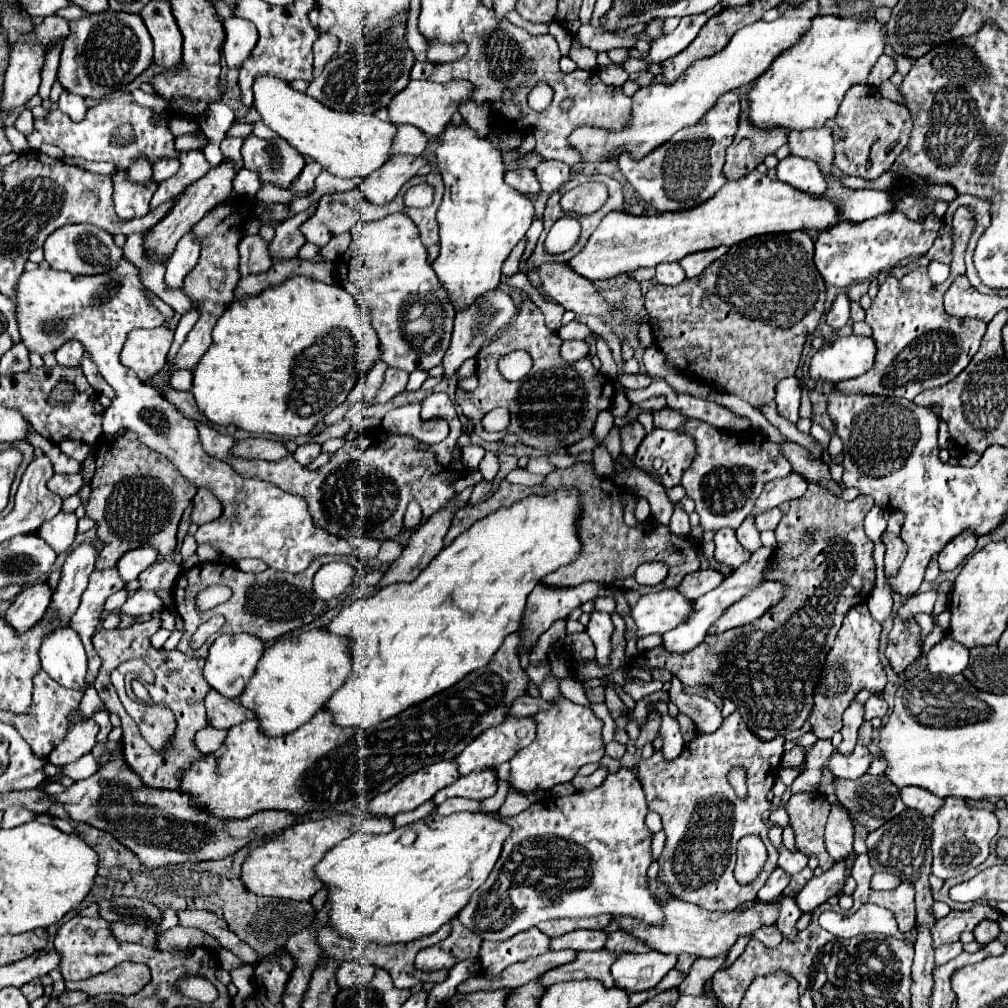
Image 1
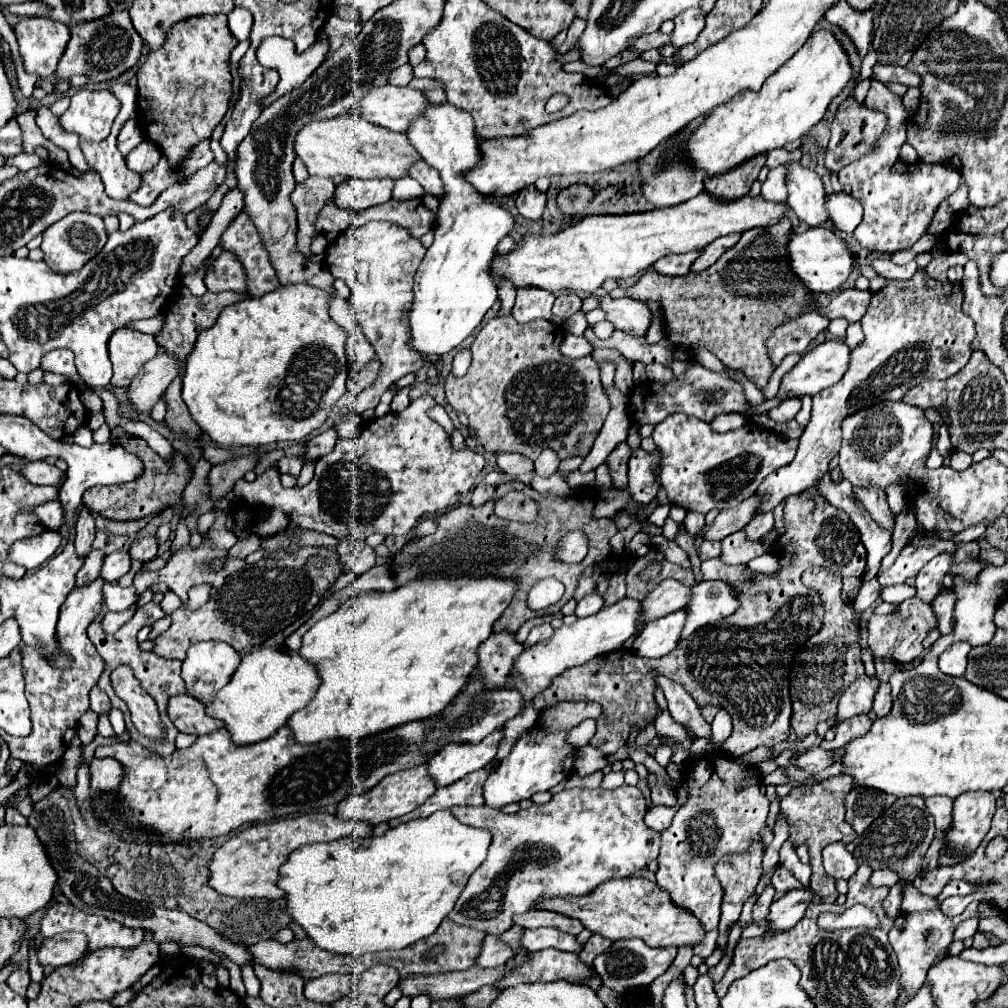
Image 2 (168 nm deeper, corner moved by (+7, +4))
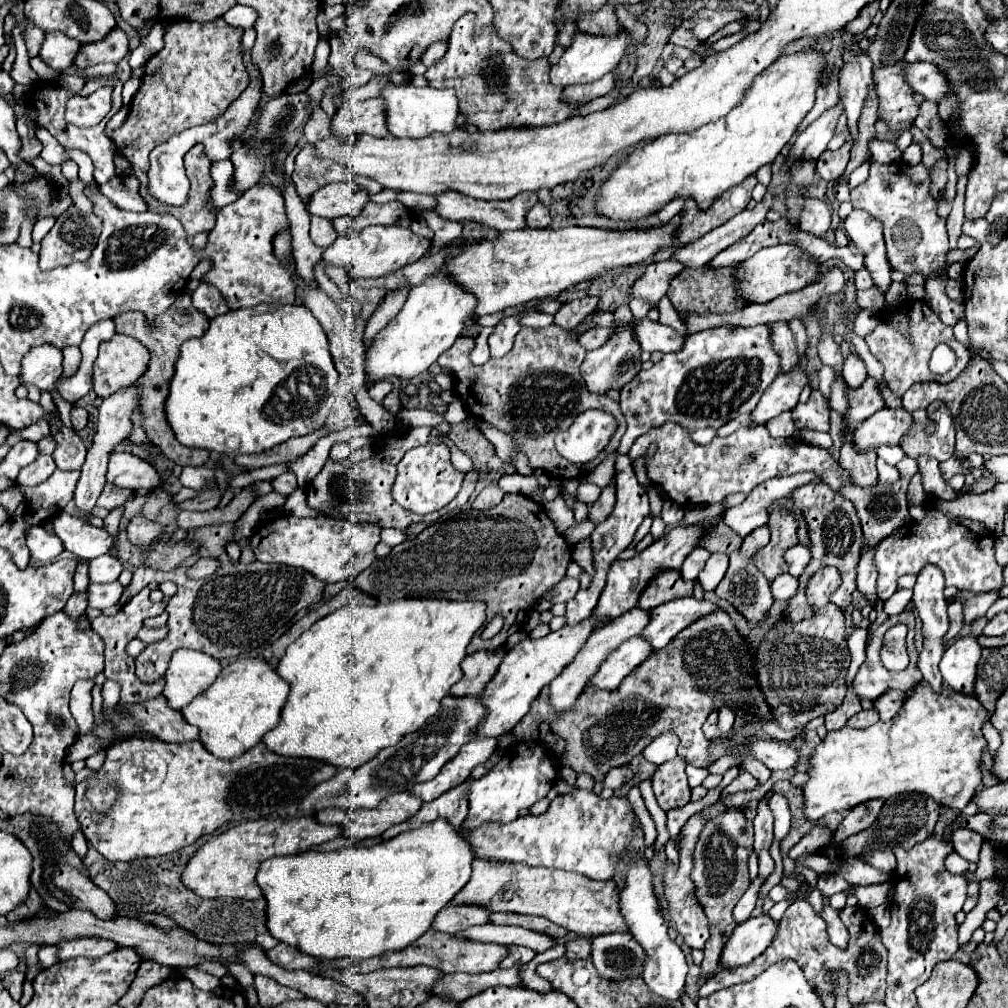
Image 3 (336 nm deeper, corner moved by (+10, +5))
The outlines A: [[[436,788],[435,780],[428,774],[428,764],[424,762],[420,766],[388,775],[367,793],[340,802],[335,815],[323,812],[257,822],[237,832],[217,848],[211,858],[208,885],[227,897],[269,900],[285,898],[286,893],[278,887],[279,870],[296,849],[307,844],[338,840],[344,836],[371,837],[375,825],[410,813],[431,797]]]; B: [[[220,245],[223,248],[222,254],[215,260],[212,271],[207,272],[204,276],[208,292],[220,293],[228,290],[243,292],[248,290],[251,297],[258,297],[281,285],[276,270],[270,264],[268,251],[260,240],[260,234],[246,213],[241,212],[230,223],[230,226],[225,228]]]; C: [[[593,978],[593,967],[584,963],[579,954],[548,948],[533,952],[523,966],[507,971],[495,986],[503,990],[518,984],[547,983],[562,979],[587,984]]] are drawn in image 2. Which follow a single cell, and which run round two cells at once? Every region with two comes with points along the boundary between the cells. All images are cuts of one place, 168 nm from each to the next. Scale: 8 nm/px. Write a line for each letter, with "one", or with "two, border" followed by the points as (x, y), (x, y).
A: two, border (335, 814), (347, 819), (367, 821), (373, 826)
B: two, border (223, 250), (231, 250), (243, 266), (246, 274), (246, 289)
C: one

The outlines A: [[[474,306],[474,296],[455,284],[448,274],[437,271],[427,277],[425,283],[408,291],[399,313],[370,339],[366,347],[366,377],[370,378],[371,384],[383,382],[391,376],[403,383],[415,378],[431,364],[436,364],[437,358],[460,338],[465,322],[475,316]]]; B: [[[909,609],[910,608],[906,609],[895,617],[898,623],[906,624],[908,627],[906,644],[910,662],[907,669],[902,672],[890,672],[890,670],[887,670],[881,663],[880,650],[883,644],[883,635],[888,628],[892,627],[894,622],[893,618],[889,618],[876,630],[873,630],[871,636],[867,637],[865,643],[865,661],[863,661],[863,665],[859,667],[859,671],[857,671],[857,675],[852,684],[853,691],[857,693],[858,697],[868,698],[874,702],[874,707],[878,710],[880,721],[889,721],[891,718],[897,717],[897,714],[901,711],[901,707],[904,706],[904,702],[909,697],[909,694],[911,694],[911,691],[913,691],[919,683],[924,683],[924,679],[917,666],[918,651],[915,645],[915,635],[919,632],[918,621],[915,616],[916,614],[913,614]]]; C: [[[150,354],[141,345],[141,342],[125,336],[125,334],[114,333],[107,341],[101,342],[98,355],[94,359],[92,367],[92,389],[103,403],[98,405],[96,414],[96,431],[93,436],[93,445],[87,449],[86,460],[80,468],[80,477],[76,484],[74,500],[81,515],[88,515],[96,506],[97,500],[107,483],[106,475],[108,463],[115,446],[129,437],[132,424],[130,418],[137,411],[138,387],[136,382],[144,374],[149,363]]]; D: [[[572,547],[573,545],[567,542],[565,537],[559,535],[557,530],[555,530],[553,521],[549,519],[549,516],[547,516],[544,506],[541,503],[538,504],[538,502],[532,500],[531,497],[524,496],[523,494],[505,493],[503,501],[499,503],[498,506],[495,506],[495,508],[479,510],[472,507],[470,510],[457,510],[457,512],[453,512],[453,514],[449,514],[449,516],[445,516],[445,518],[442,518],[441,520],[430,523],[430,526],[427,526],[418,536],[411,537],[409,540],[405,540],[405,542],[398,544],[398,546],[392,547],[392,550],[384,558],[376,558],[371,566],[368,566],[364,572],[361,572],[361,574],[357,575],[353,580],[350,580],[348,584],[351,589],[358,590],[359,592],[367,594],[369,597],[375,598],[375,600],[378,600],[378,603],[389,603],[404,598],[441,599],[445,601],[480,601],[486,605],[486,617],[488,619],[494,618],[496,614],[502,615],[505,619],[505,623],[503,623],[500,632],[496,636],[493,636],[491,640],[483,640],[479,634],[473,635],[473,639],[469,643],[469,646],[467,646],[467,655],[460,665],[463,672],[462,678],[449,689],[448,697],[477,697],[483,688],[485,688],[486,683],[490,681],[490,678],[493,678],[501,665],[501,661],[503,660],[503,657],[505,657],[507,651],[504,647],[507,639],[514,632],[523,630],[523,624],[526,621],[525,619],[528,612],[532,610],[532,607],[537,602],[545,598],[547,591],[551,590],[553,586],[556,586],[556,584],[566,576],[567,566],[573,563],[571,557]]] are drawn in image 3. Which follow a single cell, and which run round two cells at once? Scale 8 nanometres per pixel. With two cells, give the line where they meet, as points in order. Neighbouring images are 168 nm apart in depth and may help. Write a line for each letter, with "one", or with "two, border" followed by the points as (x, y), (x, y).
A: one
B: two, border (908, 694), (901, 689), (892, 688), (885, 691), (874, 703)
C: two, border (135, 385), (129, 385), (103, 399)
D: two, border (503, 647), (479, 649), (467, 655)

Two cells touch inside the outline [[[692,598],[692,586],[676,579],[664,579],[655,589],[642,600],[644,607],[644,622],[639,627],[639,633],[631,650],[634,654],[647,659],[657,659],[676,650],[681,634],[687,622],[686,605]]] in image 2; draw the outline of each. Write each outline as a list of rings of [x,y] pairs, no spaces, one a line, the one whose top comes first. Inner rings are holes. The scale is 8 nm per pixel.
[[[664,579],[655,589],[642,600],[644,607],[644,622],[639,630],[643,630],[645,624],[669,615],[674,611],[686,608],[692,598],[692,586],[676,579]]]
[[[682,608],[664,617],[645,624],[637,633],[631,650],[634,654],[647,659],[657,659],[676,650],[687,622],[687,610]]]

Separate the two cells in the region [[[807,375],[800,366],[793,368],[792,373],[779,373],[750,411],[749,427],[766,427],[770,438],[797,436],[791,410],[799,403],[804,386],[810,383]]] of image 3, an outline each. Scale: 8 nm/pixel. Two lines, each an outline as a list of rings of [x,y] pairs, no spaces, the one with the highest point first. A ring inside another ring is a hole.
[[[800,366],[793,368],[792,373],[779,373],[761,395],[754,410],[750,411],[749,427],[766,427],[772,418],[793,410],[799,403],[799,394],[804,386],[810,383],[807,375]]]
[[[791,411],[779,414],[767,422],[766,428],[770,438],[792,438],[797,436],[796,426],[794,426]]]

